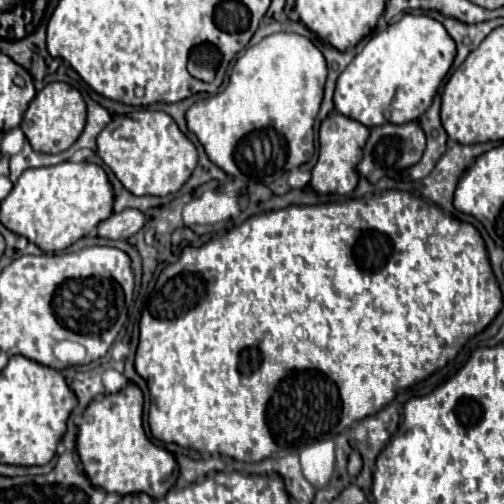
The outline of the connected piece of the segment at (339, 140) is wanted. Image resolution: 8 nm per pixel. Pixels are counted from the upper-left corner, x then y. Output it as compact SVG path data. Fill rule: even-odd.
M333 110L319 126L319 160L311 172L311 188L317 194L351 194L357 186L355 166L361 160L361 148L369 136L369 128Z

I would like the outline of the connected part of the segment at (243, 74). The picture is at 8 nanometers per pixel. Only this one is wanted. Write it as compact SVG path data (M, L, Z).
M291 32L271 34L237 58L225 90L187 110L187 128L225 174L243 182L275 182L315 152L313 124L325 78L325 58L311 40Z

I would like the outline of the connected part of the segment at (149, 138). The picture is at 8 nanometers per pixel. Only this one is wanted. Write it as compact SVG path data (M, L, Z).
M137 110L113 120L97 136L97 154L117 180L135 196L167 196L183 188L197 166L193 142L177 128L165 112Z

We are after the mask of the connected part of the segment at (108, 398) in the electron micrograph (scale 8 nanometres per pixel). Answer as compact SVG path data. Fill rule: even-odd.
M131 382L121 392L105 394L87 406L75 444L89 482L109 494L143 492L151 498L163 498L175 486L177 462L171 452L147 438L143 430L143 392Z

